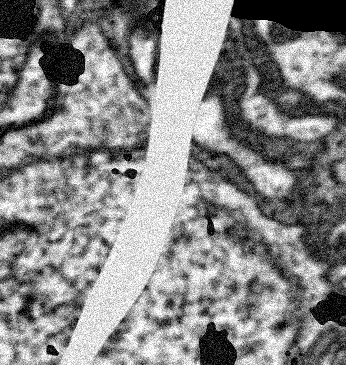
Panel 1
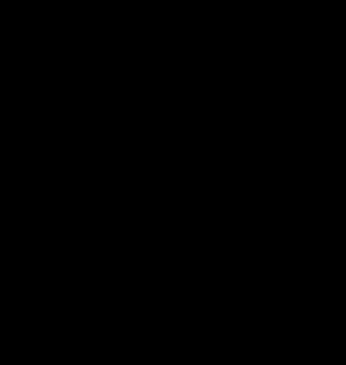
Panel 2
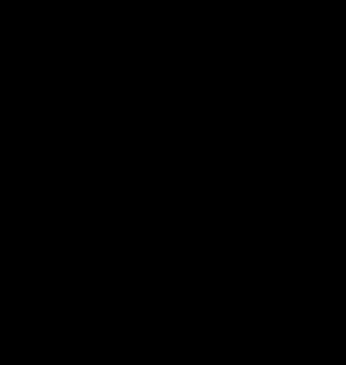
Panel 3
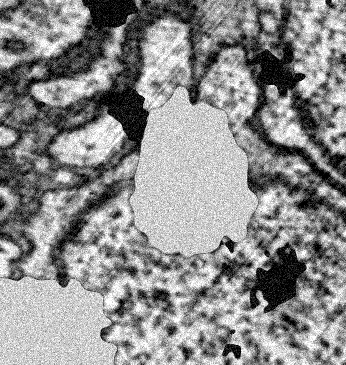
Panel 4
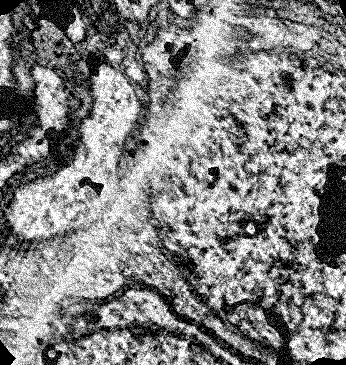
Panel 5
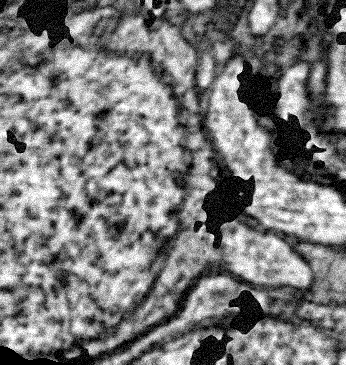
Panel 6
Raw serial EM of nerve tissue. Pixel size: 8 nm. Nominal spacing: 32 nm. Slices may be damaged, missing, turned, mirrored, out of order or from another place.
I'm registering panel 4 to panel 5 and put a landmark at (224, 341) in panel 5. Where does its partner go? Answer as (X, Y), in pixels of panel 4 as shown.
(342, 191)

